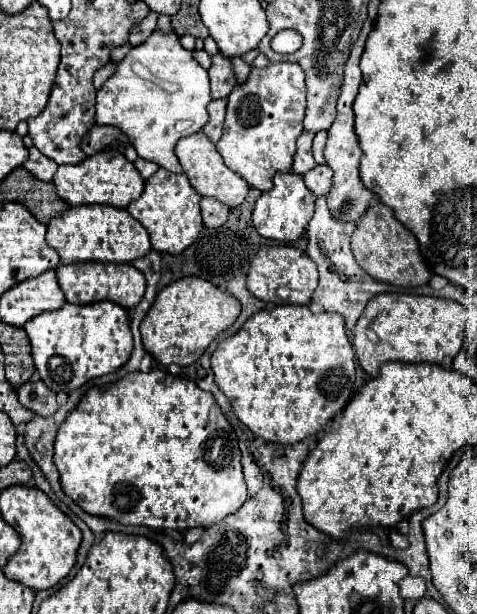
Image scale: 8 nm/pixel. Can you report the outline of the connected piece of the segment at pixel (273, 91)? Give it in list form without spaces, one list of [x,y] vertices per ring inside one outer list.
[[[278,62],[268,64],[258,70],[252,68],[250,76],[244,84],[236,84],[228,96],[228,110],[224,120],[224,134],[216,144],[224,162],[240,174],[252,188],[268,192],[272,188],[272,178],[276,172],[290,172],[292,156],[296,152],[296,138],[302,134],[302,120],[306,108],[306,76],[300,64],[294,62]]]

